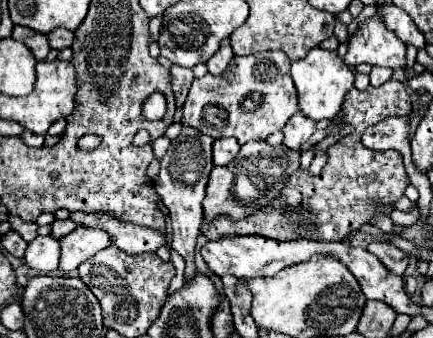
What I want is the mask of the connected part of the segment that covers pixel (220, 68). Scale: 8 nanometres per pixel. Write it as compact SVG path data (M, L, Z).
M223 39L223 41L221 41L219 51L217 51L209 61L207 61L209 73L211 73L211 75L221 75L221 73L227 69L227 65L229 65L231 57L233 57L231 43L229 43L229 39Z

